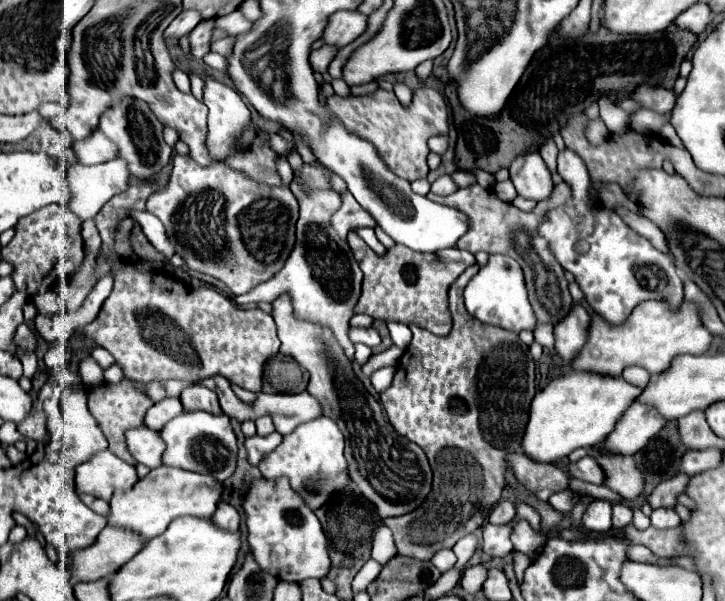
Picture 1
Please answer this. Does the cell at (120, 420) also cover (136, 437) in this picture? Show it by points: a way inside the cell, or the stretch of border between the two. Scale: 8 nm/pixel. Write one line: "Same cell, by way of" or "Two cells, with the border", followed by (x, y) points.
Two cells, with the border (137, 463), (134, 460), (134, 457), (128, 452), (125, 433), (130, 428), (137, 428), (143, 425)

